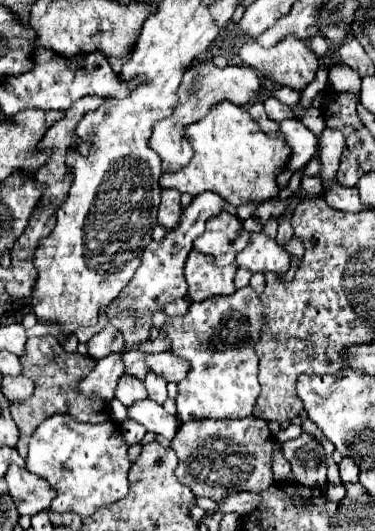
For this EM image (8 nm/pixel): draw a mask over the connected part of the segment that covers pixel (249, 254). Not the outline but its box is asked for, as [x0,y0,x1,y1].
[237,232,291,274]

